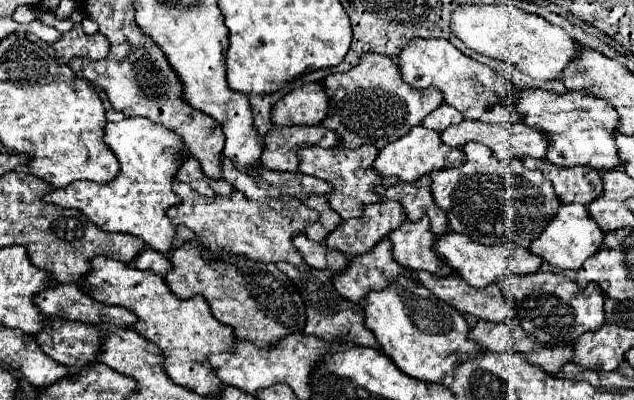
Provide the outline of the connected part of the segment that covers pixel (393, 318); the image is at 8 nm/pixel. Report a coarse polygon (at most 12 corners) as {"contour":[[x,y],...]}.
{"contour":[[410,269],[362,305],[382,353],[440,383],[478,351],[464,317]]}

